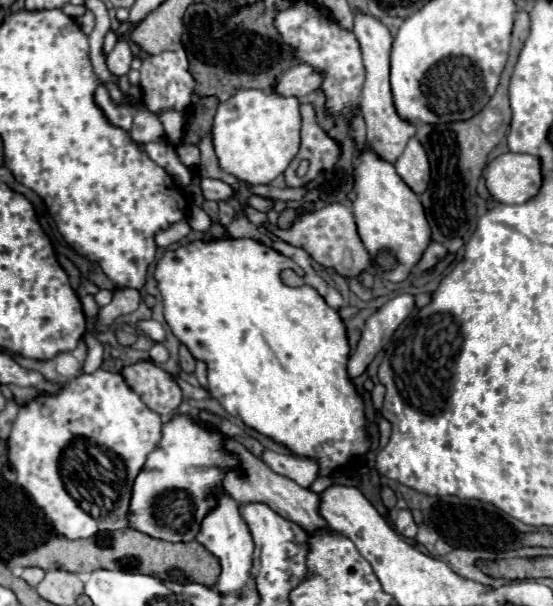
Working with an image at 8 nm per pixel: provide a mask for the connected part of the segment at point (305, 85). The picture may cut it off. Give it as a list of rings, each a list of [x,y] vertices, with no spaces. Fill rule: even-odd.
[[[292,65],[274,83],[274,91],[282,97],[304,97],[316,89],[320,89],[320,75],[308,65]]]

